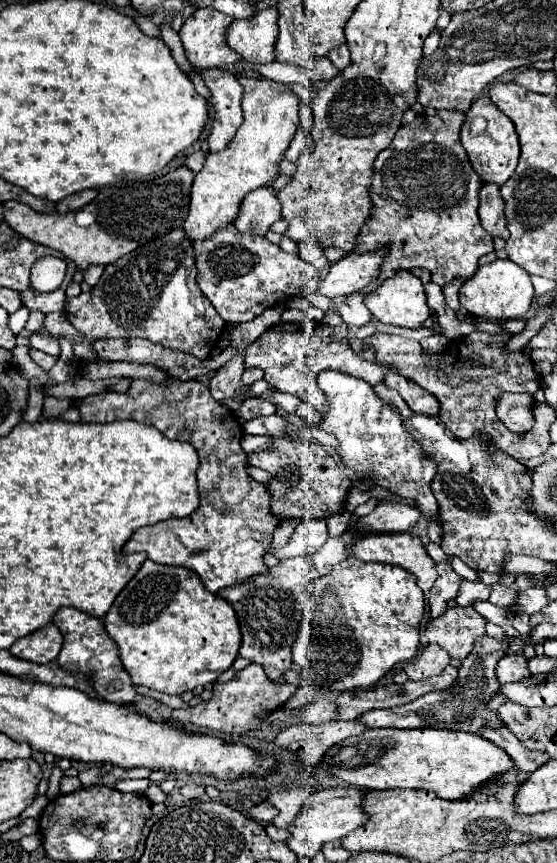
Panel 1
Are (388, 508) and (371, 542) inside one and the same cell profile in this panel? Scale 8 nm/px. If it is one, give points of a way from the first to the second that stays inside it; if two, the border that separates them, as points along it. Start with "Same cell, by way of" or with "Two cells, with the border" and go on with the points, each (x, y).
Two cells, with the border (359, 530), (375, 533), (398, 533), (413, 530)

